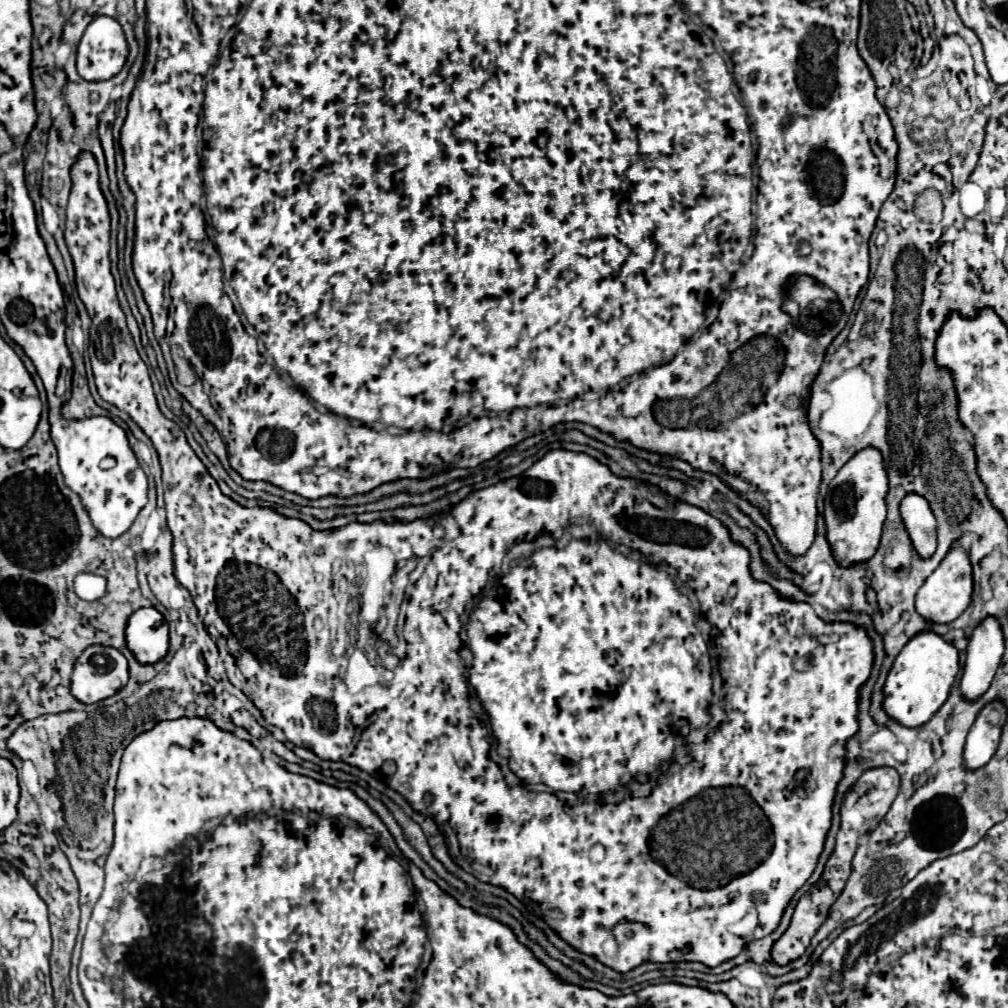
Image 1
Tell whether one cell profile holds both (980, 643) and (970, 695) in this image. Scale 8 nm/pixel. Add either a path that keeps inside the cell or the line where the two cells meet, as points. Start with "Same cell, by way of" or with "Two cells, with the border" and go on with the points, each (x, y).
Same cell, by way of (975, 669)

